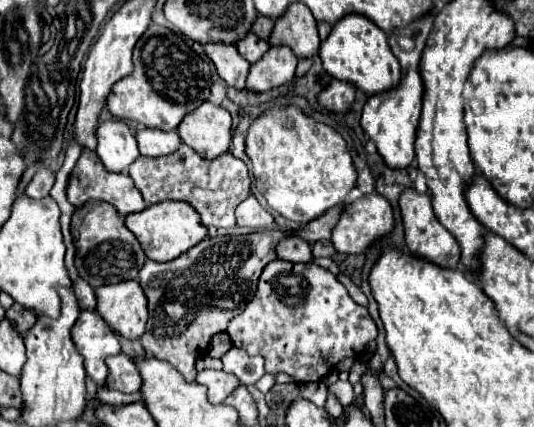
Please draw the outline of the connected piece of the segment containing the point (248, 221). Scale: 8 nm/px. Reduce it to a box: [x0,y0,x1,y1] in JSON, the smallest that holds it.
[236,195,274,229]

